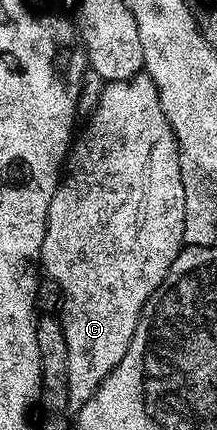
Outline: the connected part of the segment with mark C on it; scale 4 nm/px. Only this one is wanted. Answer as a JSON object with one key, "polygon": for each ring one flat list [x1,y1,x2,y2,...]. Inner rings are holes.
{"polygon":[[141,71,128,81,110,81,105,84,102,99,98,99,98,107,87,118,88,121,75,134,72,148,68,151,68,160,62,170,60,185,54,191,54,199,50,199,50,211,46,219,46,239,42,239,40,263,43,272,58,283,63,297,63,308,58,316,60,326,66,335,66,359,68,360,68,386,70,387,70,410,81,409,98,391,98,387,122,363,122,355,130,347,130,339,134,339,134,331,138,327,140,312,146,307,148,300,162,287,162,279,170,271,174,259,185,248,184,224,186,223,186,195,182,191,180,178,180,152,174,131,162,111,162,103,158,103,158,87,154,87,154,79]]}

